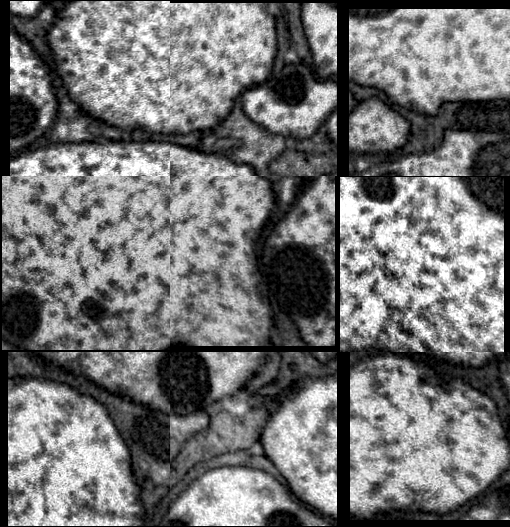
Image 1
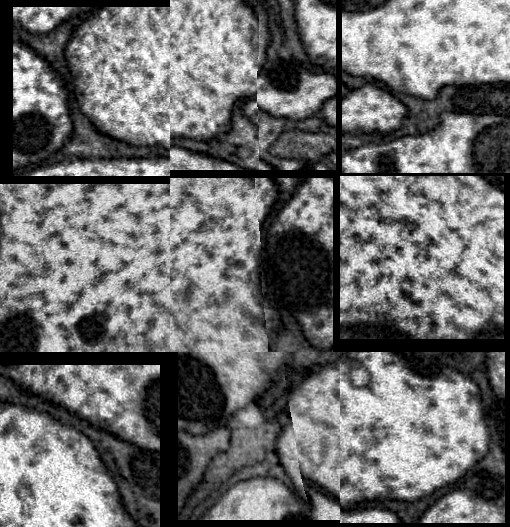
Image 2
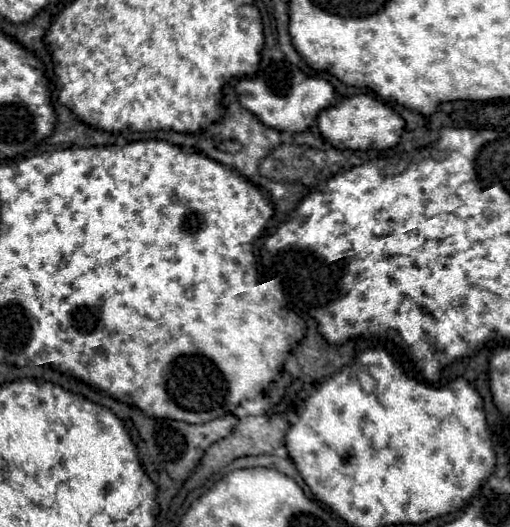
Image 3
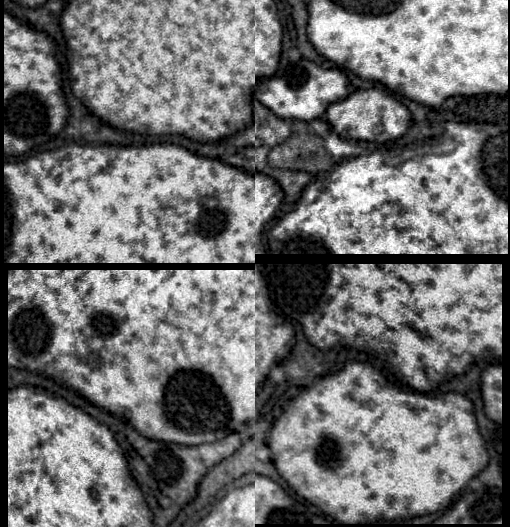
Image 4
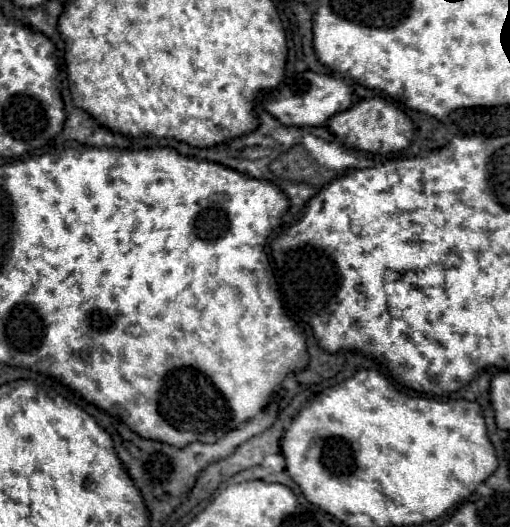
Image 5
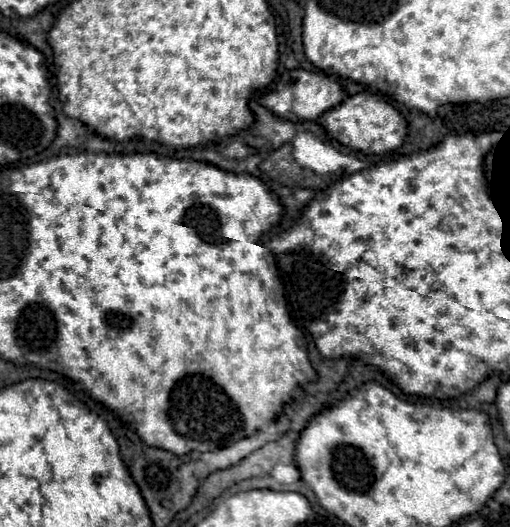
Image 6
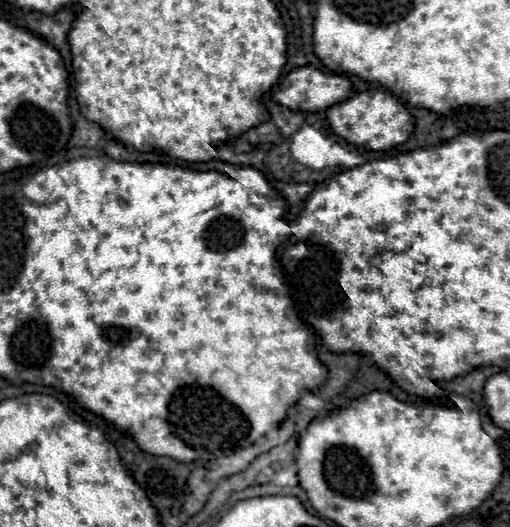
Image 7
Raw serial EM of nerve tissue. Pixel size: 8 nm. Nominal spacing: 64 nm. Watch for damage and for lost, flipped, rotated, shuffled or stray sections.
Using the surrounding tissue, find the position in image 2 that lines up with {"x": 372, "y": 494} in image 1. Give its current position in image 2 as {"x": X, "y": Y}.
{"x": 345, "y": 478}

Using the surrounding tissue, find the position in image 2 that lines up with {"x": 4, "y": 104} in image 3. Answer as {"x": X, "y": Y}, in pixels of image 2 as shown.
{"x": 24, "y": 115}

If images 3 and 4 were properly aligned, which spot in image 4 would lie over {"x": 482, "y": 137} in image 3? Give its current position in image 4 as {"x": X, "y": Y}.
{"x": 484, "y": 129}

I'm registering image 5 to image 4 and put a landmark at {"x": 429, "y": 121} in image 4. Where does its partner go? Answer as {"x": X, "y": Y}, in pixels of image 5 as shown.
{"x": 431, "y": 131}

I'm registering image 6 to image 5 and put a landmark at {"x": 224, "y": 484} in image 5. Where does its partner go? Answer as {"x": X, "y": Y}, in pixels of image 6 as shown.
{"x": 224, "y": 489}

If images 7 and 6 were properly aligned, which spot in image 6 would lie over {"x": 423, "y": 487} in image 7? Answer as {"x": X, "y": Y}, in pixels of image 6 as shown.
{"x": 427, "y": 490}

